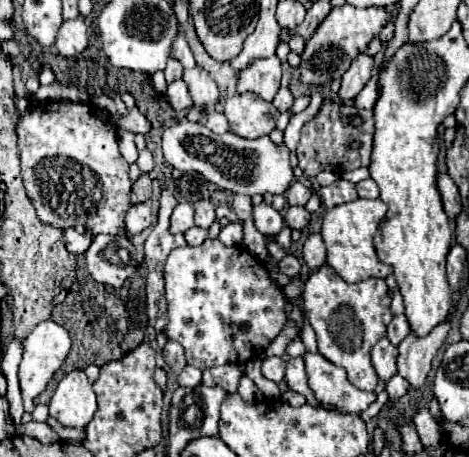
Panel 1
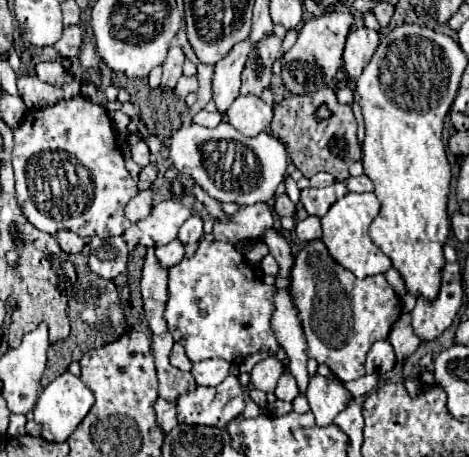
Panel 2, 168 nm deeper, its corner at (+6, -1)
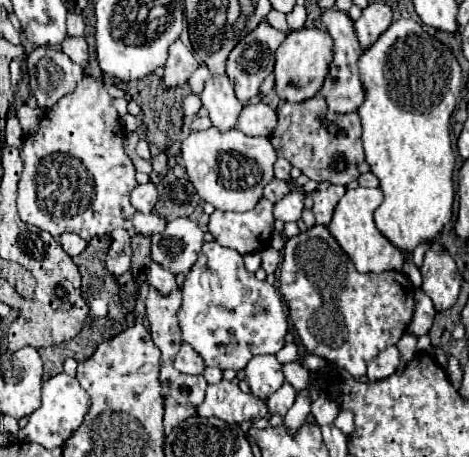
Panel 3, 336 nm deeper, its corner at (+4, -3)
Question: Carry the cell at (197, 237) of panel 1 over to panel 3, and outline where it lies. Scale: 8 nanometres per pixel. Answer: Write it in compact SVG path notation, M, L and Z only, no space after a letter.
M154 264L150 266L150 272L148 272L148 282L150 286L154 286L162 296L168 296L170 292L174 292L178 286L176 286L176 276L168 270L164 270L162 266Z

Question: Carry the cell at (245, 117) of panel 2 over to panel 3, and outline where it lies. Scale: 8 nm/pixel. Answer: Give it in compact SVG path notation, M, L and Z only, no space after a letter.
M250 104L240 112L236 128L246 136L270 136L278 124L278 114L268 104Z

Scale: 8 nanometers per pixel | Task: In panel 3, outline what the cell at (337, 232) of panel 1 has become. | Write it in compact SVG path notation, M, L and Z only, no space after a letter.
M350 188L344 198L338 202L328 230L338 240L342 250L352 258L358 272L384 272L384 270L402 270L404 254L396 248L374 224L374 210L382 204L380 188Z

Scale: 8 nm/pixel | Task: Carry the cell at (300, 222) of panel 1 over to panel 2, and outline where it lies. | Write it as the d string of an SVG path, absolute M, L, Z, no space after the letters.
M282 194L282 196L278 196L278 198L276 198L274 210L278 212L278 216L280 216L280 218L284 218L284 216L294 218L294 216L296 216L296 204L294 204L286 194Z

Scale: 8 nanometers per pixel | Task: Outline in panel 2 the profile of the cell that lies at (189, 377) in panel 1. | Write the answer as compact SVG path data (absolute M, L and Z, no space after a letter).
M204 360L192 366L192 376L198 386L218 386L230 372L230 364L224 360Z

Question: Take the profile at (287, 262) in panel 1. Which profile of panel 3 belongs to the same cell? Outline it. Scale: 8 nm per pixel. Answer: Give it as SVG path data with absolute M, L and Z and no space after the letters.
M268 246L268 248L264 248L260 252L260 260L262 260L262 270L266 274L274 274L276 268L278 268L278 264L280 264L280 252L274 250L272 246Z

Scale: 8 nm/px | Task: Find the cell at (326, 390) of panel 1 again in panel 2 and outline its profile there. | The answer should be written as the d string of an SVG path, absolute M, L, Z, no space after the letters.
M316 372L314 376L310 376L306 398L310 402L310 410L316 416L316 424L328 426L342 410L346 410L354 396L346 390L346 386L340 380L326 378Z

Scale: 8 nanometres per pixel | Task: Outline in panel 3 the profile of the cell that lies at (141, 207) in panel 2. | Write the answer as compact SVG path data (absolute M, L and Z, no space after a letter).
M152 182L148 184L138 184L132 192L132 206L144 214L150 214L156 206L158 194L156 194L156 186Z

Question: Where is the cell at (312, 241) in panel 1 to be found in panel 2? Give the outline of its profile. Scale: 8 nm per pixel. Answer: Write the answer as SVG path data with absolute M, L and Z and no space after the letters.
M308 216L306 220L296 224L296 236L300 242L312 242L318 240L322 236L322 228L320 228L320 218L318 216Z

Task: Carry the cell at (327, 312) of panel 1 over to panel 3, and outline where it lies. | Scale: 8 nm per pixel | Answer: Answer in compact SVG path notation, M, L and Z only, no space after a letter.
M316 224L306 232L300 232L298 236L286 240L278 282L280 294L288 306L290 322L306 350L344 368L354 378L366 374L366 366L370 364L370 360L374 360L380 350L386 350L388 342L390 346L394 346L400 340L400 336L408 330L414 314L414 286L404 272L358 272L350 256L340 248L336 238L322 224Z

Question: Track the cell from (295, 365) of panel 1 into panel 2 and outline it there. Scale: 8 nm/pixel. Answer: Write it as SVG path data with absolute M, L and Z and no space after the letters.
M282 374L280 380L278 380L278 386L274 390L276 398L280 400L286 400L286 402L292 402L296 396L298 396L298 386L296 386L296 378L292 378L292 374Z

